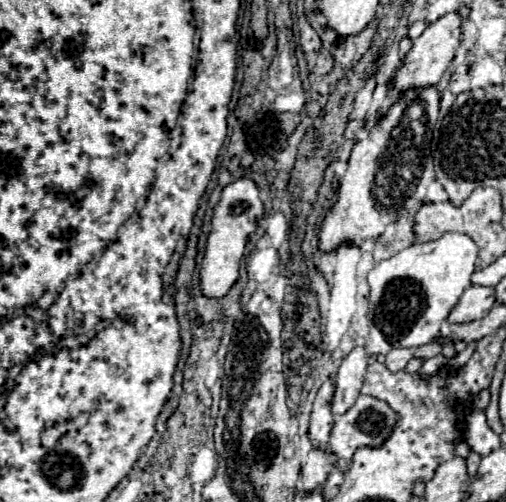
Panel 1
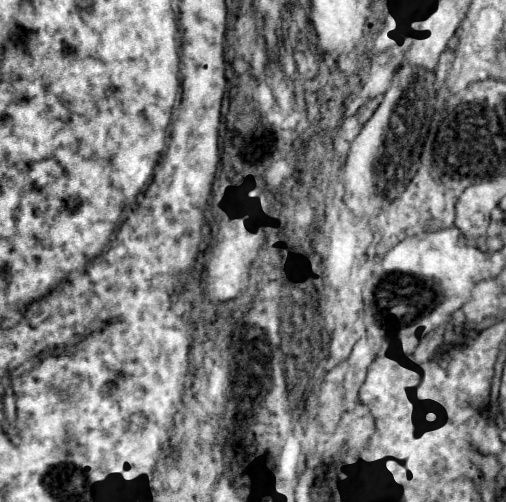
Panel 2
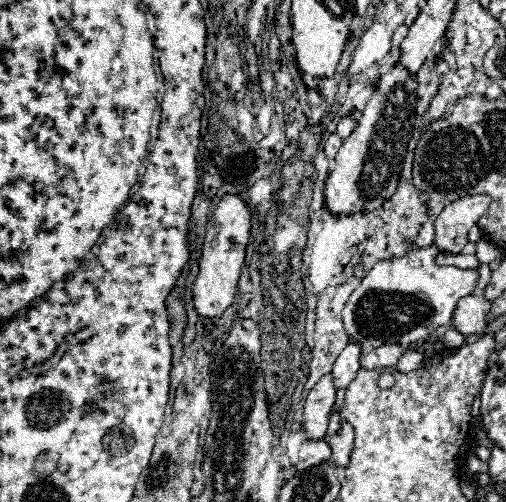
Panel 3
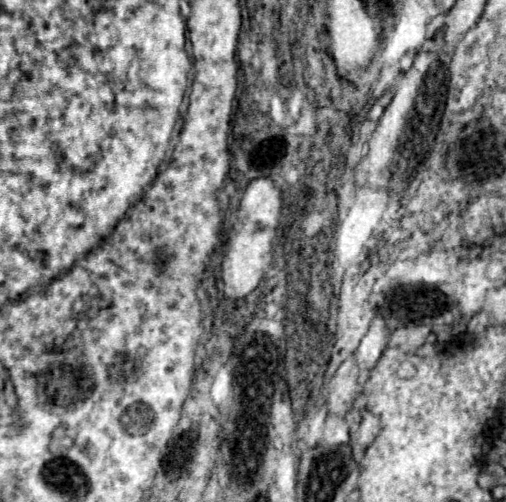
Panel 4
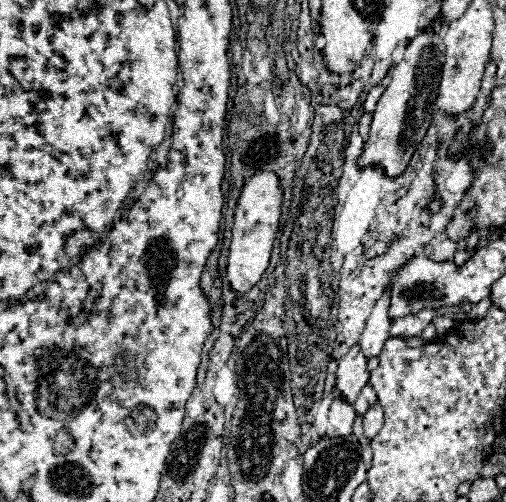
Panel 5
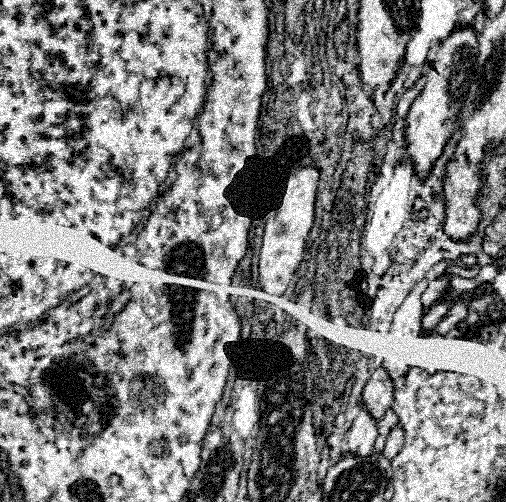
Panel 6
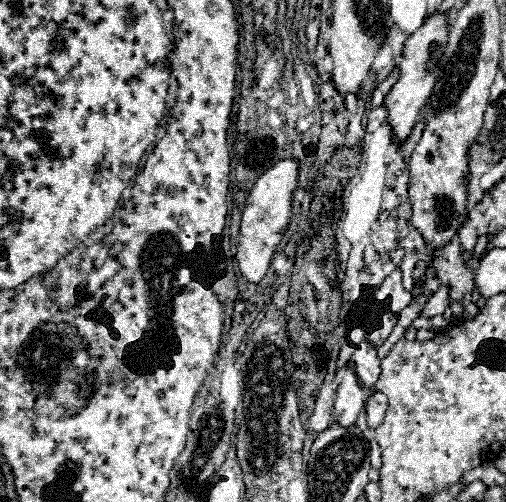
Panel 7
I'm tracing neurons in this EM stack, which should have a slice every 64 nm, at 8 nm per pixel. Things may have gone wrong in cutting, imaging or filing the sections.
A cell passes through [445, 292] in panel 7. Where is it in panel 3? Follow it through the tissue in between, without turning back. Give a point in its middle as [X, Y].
[386, 357]

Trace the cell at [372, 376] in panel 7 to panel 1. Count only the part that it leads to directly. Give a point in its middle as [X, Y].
[321, 423]

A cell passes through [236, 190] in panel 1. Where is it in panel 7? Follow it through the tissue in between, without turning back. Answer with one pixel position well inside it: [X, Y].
[268, 210]

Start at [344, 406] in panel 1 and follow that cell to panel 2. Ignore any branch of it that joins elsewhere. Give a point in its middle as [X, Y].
[361, 357]

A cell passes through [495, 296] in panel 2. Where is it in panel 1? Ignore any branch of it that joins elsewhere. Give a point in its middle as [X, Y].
[475, 302]

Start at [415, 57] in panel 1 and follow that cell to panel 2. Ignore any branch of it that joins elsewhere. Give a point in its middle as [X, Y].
[442, 23]

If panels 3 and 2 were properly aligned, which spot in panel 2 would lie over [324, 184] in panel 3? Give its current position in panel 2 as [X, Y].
[346, 166]

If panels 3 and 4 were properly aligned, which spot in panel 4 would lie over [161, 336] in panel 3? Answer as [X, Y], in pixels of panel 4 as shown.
[183, 317]

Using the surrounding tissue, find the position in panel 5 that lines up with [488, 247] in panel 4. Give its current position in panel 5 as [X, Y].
[485, 237]

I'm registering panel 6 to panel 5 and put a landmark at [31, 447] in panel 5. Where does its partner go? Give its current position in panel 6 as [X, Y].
[50, 462]

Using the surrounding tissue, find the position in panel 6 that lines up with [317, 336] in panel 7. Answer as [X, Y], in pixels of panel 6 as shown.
[338, 358]

